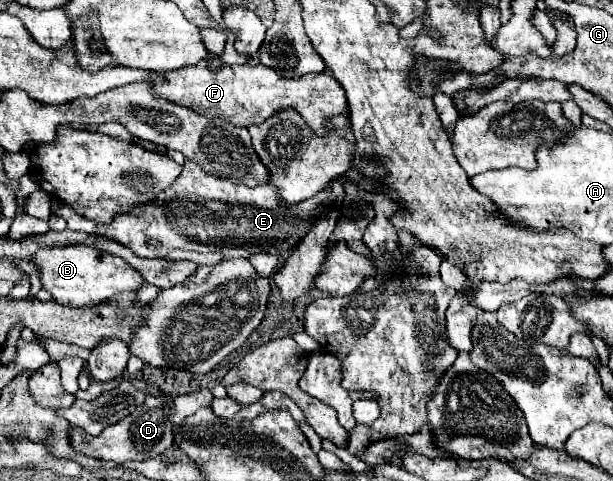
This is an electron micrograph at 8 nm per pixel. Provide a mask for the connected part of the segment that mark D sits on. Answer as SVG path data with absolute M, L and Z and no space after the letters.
M146 395L146 401L132 415L128 415L126 419L122 419L120 423L116 423L112 427L106 427L98 437L92 437L82 429L72 427L70 429L70 441L72 441L74 451L96 457L96 459L114 461L118 465L128 463L128 461L152 459L154 455L164 453L174 443L172 415L174 415L172 403L164 403L162 399L158 399L154 395Z

